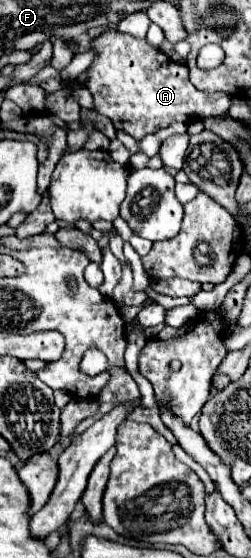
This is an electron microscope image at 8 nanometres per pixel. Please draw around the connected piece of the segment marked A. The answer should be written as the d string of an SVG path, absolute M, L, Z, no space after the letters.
M108 29L94 39L92 49L98 53L88 69L88 91L94 97L94 111L108 117L118 131L142 141L146 135L168 127L172 121L192 121L222 115L230 107L226 93L202 93L188 79L188 67L174 63L168 55L148 45L146 39Z

